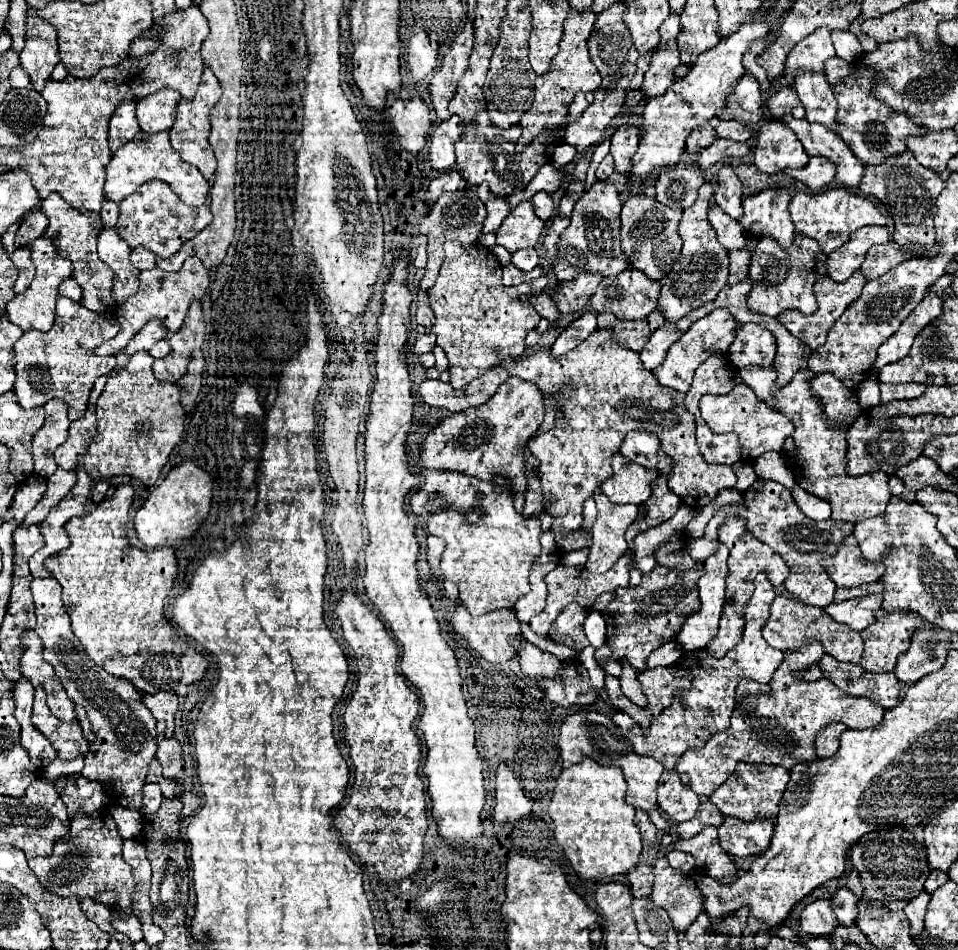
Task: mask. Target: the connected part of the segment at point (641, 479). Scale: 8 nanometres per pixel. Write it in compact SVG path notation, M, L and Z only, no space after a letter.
M615 452L611 466L613 476L599 486L611 502L639 506L651 496L651 484L659 476L657 470L639 466L637 462L625 458L621 452Z

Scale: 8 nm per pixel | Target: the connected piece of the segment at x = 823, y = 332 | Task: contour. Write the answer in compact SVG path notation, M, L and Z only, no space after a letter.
M855 272L855 274L853 274L849 280L845 280L845 282L835 282L829 274L825 274L825 276L821 276L821 278L815 282L815 286L813 286L813 292L815 292L815 298L817 298L817 310L815 310L813 314L805 316L805 314L801 314L801 312L797 312L797 310L787 310L787 312L781 312L781 314L777 316L777 320L779 320L793 336L797 336L799 340L805 340L805 344L807 344L811 350L815 350L815 348L819 348L819 346L825 344L829 328L831 328L833 322L845 312L845 308L861 294L861 288L863 288L863 286L865 286L865 280L861 278L861 272Z

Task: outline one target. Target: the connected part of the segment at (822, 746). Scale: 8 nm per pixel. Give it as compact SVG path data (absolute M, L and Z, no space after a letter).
M833 722L833 724L825 726L823 730L819 730L817 738L815 738L815 754L819 758L827 758L833 752L837 752L837 740L843 730L845 730L843 722Z

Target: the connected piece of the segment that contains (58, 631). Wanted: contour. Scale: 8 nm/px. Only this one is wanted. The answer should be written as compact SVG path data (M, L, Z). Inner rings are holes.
M35 578L31 582L31 592L33 592L35 616L37 616L35 634L43 642L43 656L55 668L55 674L61 680L63 688L67 690L69 698L75 704L85 706L87 716L91 720L91 730L95 734L95 742L89 744L89 752L85 754L85 768L79 774L87 780L99 782L103 792L111 798L111 802L123 808L129 808L129 810L143 810L143 784L145 784L145 776L149 770L149 762L155 758L155 750L157 750L153 714L145 708L145 704L141 704L141 694L133 688L133 684L127 678L119 678L119 676L105 672L101 666L93 664L89 656L85 656L85 650L81 648L81 644L77 644L77 638L73 636L71 618L61 600L59 582L55 578Z

